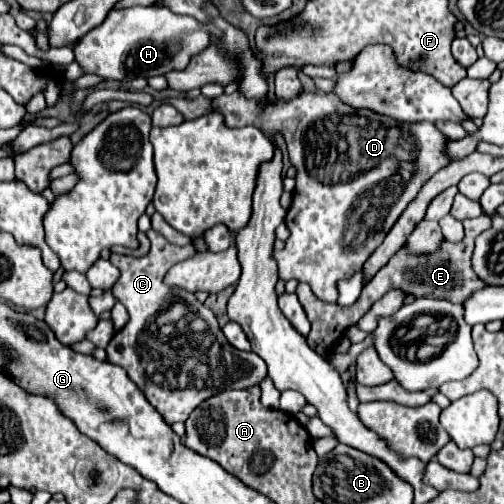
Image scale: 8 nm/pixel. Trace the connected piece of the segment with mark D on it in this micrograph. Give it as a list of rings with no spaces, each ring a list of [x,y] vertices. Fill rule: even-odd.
[[[238,91],[232,95],[220,95],[212,99],[212,107],[226,117],[228,127],[246,127],[254,125],[266,135],[282,135],[288,147],[290,163],[298,169],[296,189],[292,205],[286,213],[286,227],[290,237],[286,247],[274,253],[278,265],[278,279],[282,281],[304,281],[316,291],[316,297],[324,303],[338,301],[336,283],[350,279],[358,273],[372,255],[372,251],[384,241],[386,233],[392,229],[396,219],[404,213],[404,207],[416,199],[416,191],[436,173],[440,167],[450,163],[444,155],[446,137],[432,123],[398,123],[392,117],[368,111],[354,109],[346,105],[338,95],[330,93],[300,93],[292,101],[278,99],[274,105],[266,99],[248,99]]]

